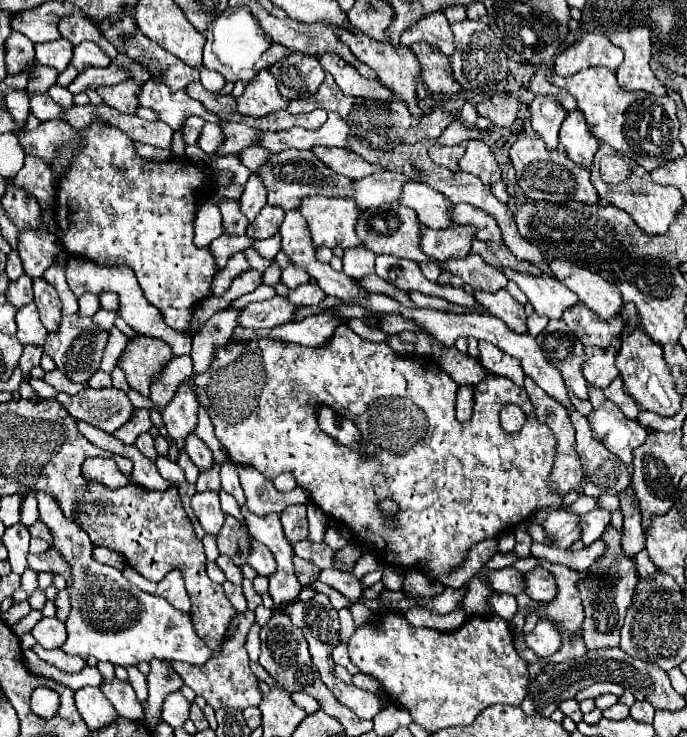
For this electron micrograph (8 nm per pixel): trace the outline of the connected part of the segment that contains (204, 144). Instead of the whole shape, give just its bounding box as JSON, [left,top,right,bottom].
[198,123,224,155]

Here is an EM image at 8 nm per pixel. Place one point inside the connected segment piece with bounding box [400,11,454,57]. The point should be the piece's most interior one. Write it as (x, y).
(434, 28)

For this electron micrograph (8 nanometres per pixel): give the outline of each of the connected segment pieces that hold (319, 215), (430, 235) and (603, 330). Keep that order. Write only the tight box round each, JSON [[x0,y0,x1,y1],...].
[[298,197,362,249],[422,225,476,261],[562,303,622,349]]

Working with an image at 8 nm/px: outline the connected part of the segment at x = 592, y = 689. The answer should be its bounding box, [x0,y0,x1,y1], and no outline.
[576,683,624,701]

